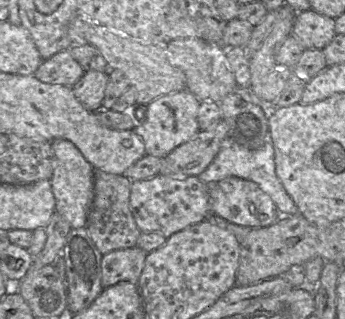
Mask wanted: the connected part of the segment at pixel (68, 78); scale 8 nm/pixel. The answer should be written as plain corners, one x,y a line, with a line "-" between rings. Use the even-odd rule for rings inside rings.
69,49
44,60
33,74
40,81
72,87
85,73

